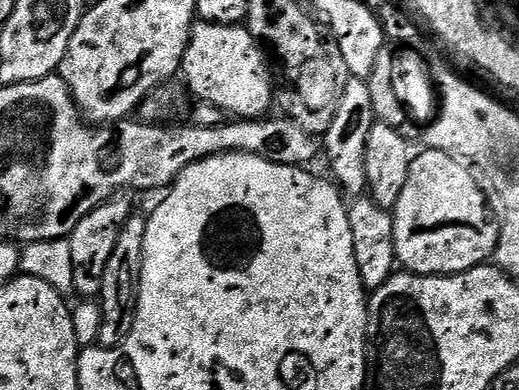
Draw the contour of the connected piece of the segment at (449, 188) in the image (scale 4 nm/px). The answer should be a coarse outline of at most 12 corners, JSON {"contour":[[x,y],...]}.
{"contour":[[413,156],[391,210],[399,268],[485,264],[502,229],[473,170]]}

